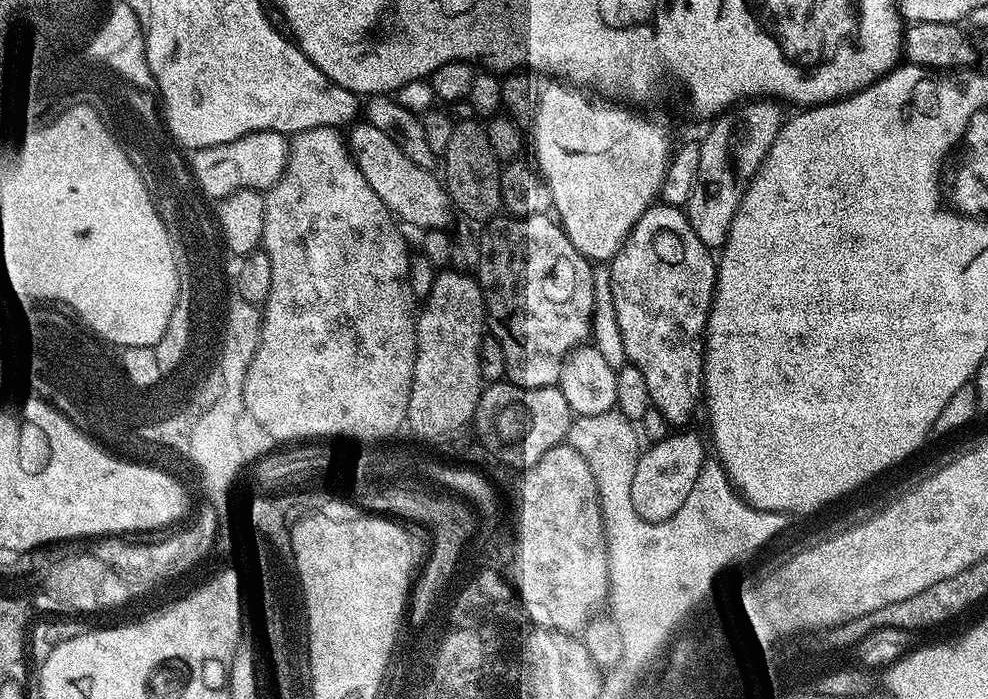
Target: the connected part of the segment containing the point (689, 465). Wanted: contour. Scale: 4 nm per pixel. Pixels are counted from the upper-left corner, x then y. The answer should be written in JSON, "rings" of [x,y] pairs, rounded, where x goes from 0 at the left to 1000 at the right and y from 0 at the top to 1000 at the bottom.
{"rings":[[[696,615],[681,617],[674,628],[657,634],[648,648],[648,660],[642,672],[642,697],[639,711],[642,712],[642,730],[651,744],[658,747],[670,747],[686,735],[686,730],[697,720],[702,695],[706,690],[706,678],[713,670],[713,629],[704,618],[692,618]]]}

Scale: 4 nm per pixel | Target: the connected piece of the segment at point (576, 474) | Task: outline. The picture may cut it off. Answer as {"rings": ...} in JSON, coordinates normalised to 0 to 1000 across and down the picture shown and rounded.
{"rings":[[[572,632],[561,638],[561,644],[553,644],[553,649],[549,649],[549,655],[545,655],[545,661],[540,661],[540,667],[529,671],[527,681],[530,682],[526,687],[526,728],[522,732],[520,753],[526,760],[525,804],[528,807],[528,814],[525,820],[527,847],[530,848],[531,864],[533,864],[538,881],[547,891],[563,898],[595,898],[598,894],[598,887],[606,878],[607,868],[612,868],[615,864],[616,850],[611,844],[611,773],[608,773],[608,760],[611,755],[611,735],[607,728],[607,707],[601,678],[597,672],[593,655],[589,655],[589,649],[585,649],[585,644],[581,644]]]}

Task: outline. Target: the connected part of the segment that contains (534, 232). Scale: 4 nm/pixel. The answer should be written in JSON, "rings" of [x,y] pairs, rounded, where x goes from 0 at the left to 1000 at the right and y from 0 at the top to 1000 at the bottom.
{"rings":[[[506,306],[493,316],[489,326],[490,333],[486,338],[486,395],[484,393],[484,405],[486,418],[490,423],[493,468],[496,471],[497,479],[501,481],[502,486],[507,492],[508,506],[511,509],[513,542],[529,555],[557,555],[566,551],[567,531],[571,522],[571,515],[583,498],[588,496],[599,478],[599,445],[603,431],[603,398],[600,379],[585,359],[581,352],[581,346],[577,346],[577,340],[571,333],[571,328],[558,308],[520,309]]]}

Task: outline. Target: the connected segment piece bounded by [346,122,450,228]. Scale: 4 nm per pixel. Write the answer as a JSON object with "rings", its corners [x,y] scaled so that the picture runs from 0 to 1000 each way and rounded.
{"rings":[[[360,175],[351,189],[350,210],[356,230],[362,243],[366,243],[370,260],[374,260],[379,278],[387,283],[398,310],[404,312],[409,320],[427,320],[431,326],[449,326],[452,322],[455,299],[453,270],[442,253],[441,258],[437,253],[438,247],[434,242],[415,232],[415,226],[411,226],[407,213],[394,195],[387,192],[383,180]]]}

